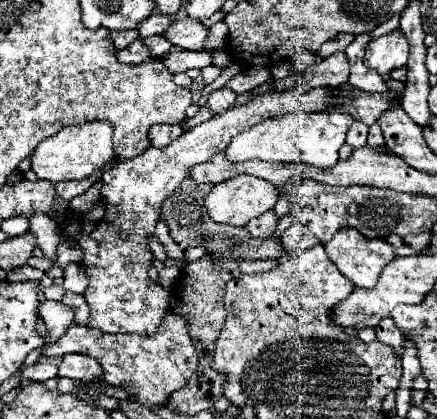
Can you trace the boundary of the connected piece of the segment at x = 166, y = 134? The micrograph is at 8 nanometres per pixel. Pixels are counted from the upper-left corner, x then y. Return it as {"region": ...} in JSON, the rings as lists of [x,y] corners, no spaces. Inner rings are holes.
{"region":[[[158,125],[150,129],[150,141],[152,145],[170,145],[174,141],[174,137],[182,135],[182,127],[180,125]]]}

